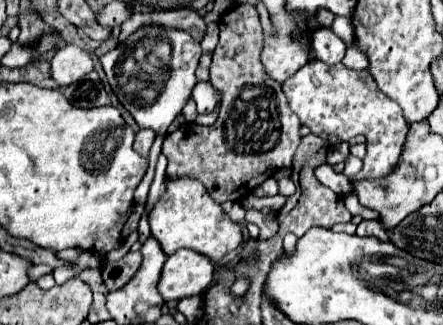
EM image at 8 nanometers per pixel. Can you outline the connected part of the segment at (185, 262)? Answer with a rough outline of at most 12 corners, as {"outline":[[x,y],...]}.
{"outline":[[192,249],[164,263],[164,301],[200,295],[214,263]]}

